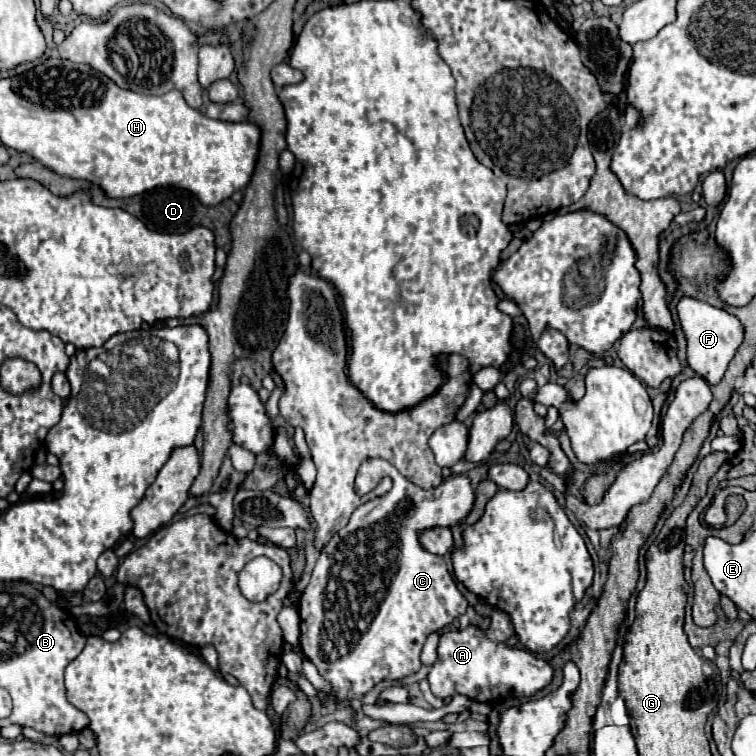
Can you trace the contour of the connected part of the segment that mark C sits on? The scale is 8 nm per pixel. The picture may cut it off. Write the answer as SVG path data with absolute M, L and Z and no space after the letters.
M451 476L449 480L445 480L441 486L433 488L433 490L423 490L415 484L411 484L409 480L395 480L393 488L385 494L385 496L379 496L375 500L369 500L365 502L363 506L359 506L353 516L349 518L349 524L345 528L341 528L331 540L329 544L321 550L321 556L315 564L315 570L313 570L313 576L311 576L311 582L307 584L307 588L303 590L301 594L301 600L299 600L299 618L301 618L301 650L303 654L317 666L319 674L331 684L331 698L339 704L339 702L347 702L347 700L361 700L375 684L383 682L383 680L389 680L389 682L395 682L395 680L401 680L409 674L415 674L419 668L421 668L421 662L419 662L419 654L421 654L421 648L423 648L423 642L427 638L427 634L431 632L437 632L441 630L443 626L451 624L459 614L465 612L467 608L467 600L465 596L461 594L455 578L451 576L451 572L447 570L447 564L441 556L435 556L431 552L427 552L423 546L421 546L421 540L419 536L423 532L427 532L427 528L437 528L437 526L453 526L453 524L459 524L471 510L473 506L473 500L475 500L475 494L473 494L473 486L469 482L469 478L465 476Z

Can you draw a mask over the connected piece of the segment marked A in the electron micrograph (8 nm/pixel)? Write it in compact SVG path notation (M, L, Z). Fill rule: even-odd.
M493 609L491 624L487 630L469 624L463 630L451 630L441 634L437 648L437 662L429 670L431 692L437 698L453 694L465 694L477 702L499 702L511 696L529 696L545 688L551 682L553 668L537 658L533 652L517 646L509 646L505 640L515 636L511 616L503 610Z

